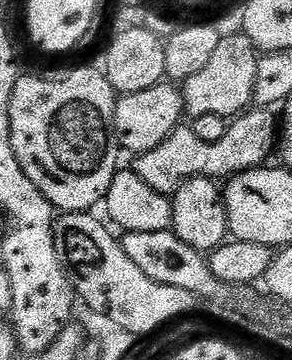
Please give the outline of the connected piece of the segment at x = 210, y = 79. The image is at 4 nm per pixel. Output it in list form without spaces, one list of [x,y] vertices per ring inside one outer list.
[[[223,35],[211,60],[181,85],[182,106],[187,117],[220,114],[227,118],[237,118],[251,107],[260,53],[247,36],[237,35]]]

